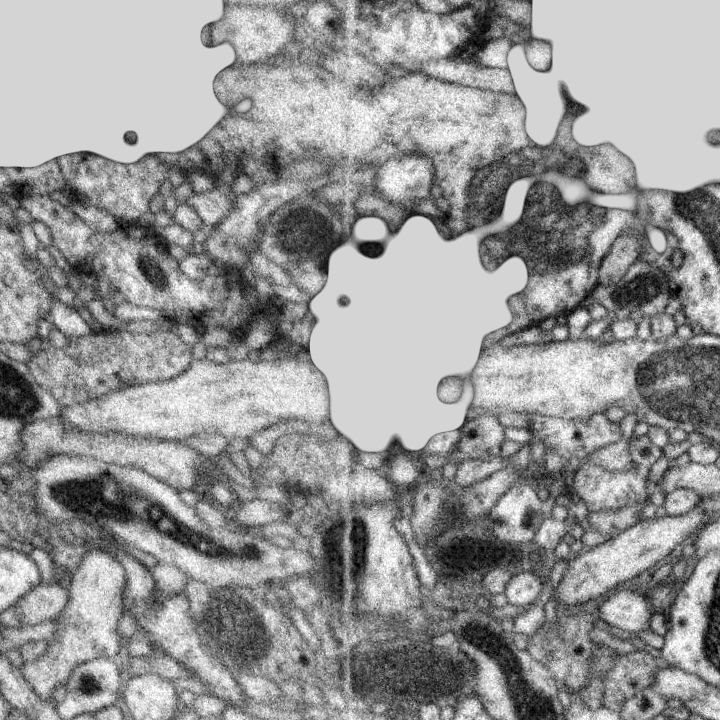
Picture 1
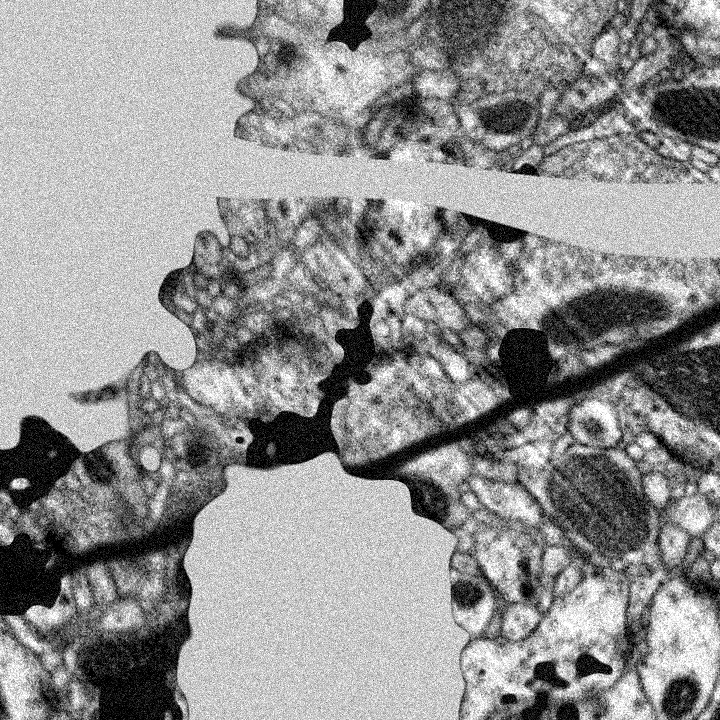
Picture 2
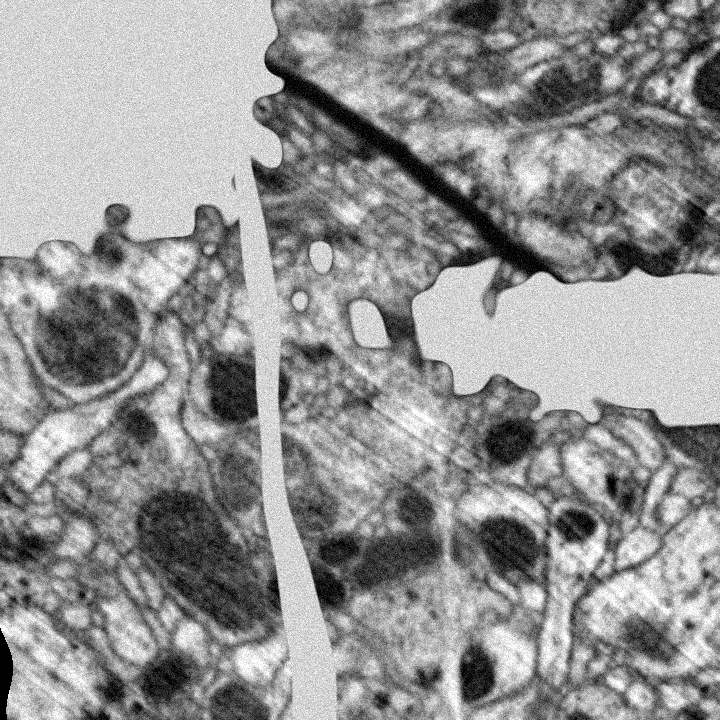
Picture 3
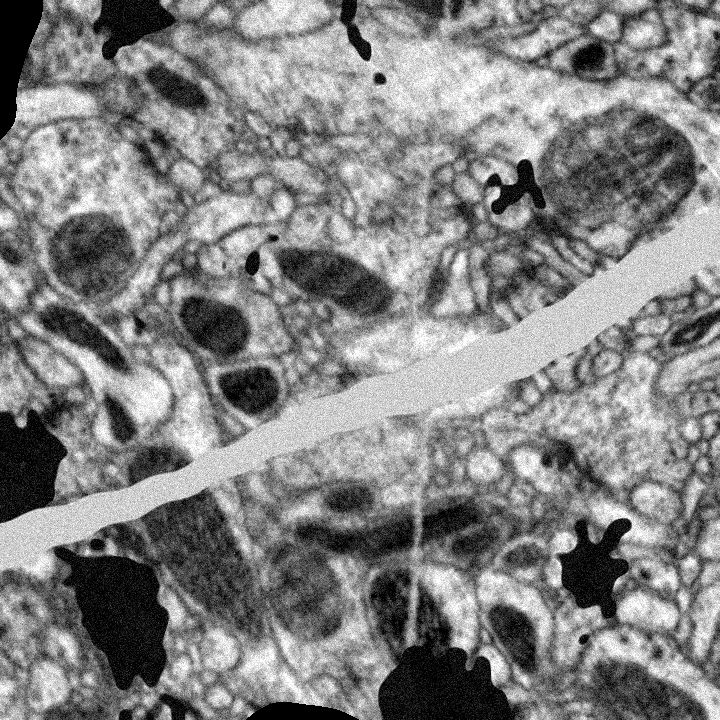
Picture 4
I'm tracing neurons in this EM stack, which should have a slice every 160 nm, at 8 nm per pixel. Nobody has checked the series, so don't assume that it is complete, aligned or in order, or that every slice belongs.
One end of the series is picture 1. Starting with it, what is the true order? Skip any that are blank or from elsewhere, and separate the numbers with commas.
1, 4, 3, 2

